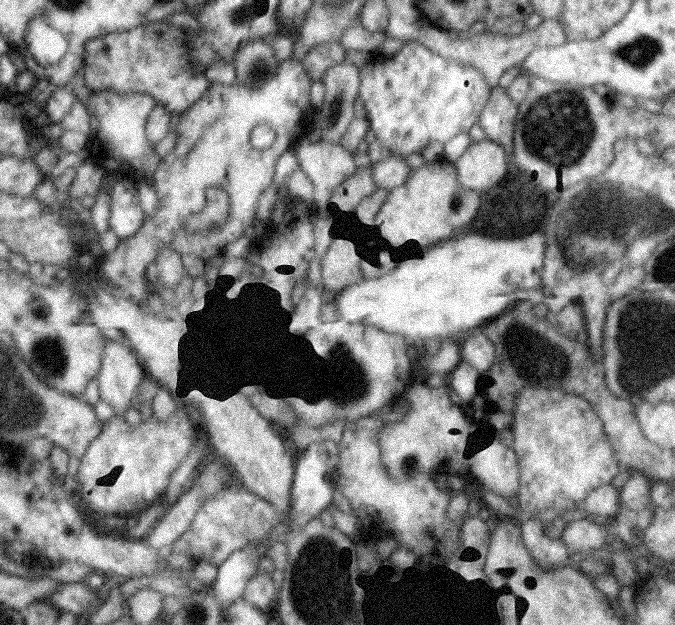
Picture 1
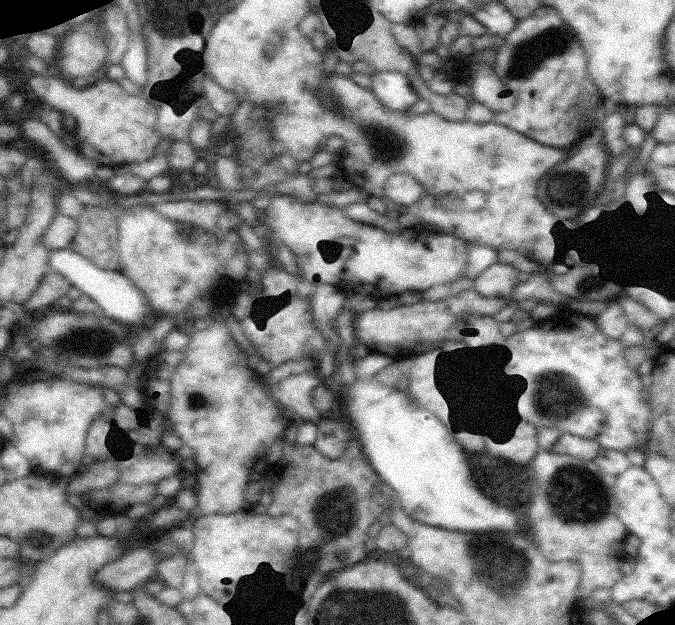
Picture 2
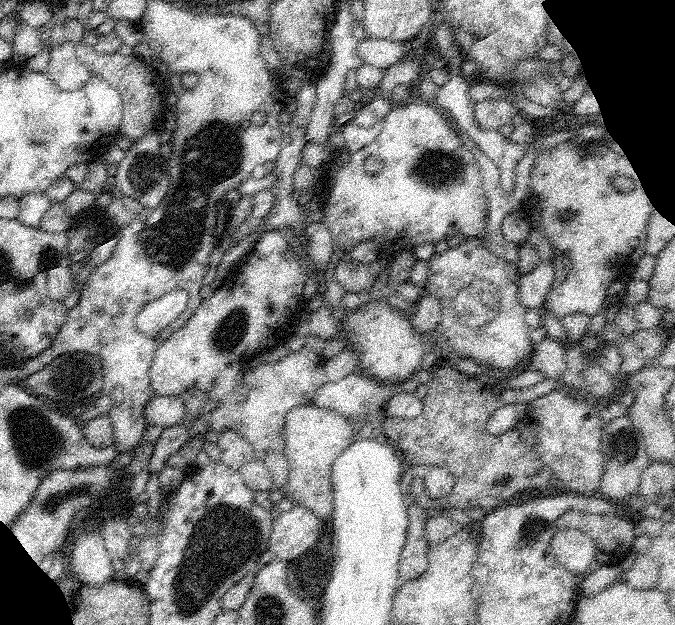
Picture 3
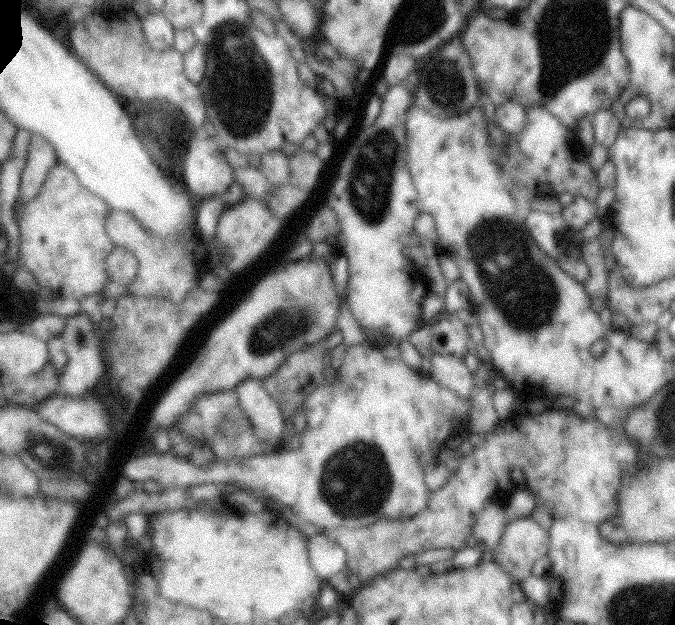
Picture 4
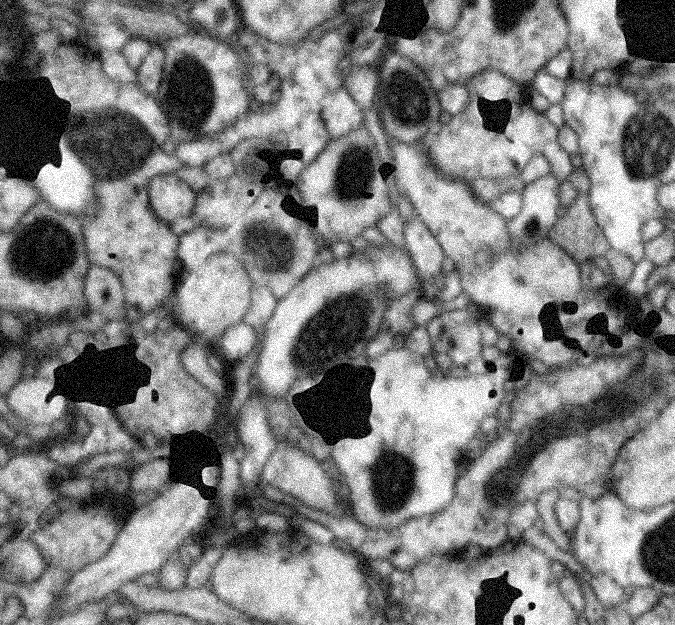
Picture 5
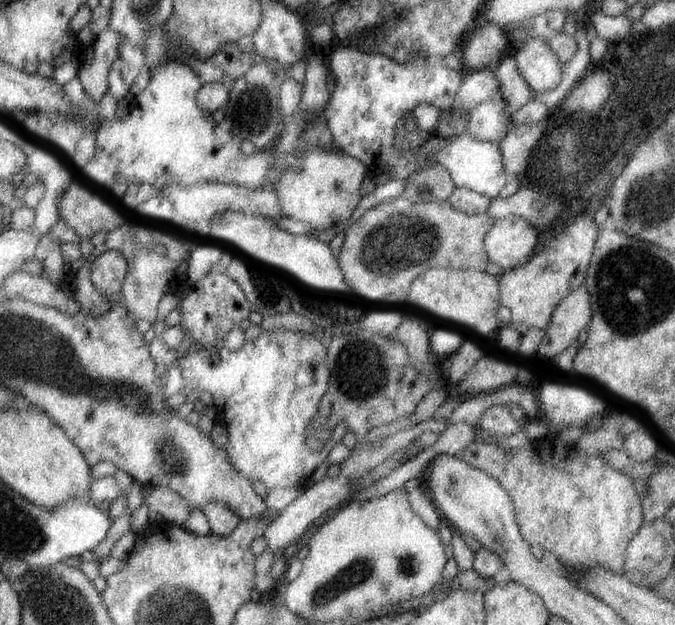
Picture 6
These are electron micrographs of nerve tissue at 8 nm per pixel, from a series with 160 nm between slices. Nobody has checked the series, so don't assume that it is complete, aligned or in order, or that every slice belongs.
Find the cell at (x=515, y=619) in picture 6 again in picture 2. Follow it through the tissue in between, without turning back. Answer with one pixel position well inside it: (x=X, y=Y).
(x=33, y=510)

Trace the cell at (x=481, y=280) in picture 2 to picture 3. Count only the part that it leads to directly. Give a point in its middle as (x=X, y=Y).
(x=162, y=411)

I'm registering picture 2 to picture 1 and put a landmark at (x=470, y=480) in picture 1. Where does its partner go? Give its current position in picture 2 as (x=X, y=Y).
(x=201, y=467)

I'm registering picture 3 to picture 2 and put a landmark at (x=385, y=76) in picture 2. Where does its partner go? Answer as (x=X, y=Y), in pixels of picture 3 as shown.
(x=153, y=165)

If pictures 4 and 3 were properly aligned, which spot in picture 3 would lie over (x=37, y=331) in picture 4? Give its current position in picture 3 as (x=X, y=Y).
(x=541, y=550)

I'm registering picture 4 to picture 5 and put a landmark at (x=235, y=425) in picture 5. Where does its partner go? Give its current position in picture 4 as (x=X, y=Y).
(x=203, y=377)

